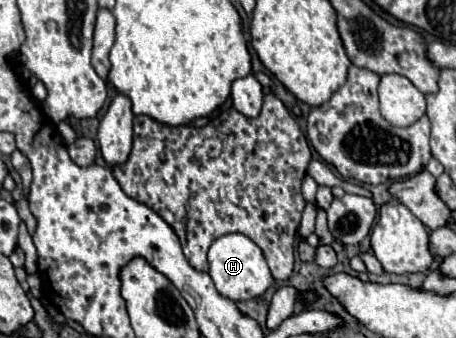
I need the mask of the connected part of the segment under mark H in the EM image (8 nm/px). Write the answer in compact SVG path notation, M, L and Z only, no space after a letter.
M225 234L217 238L211 244L207 258L209 258L209 276L213 278L217 292L233 302L257 298L273 284L273 276L269 272L261 248L243 234Z

